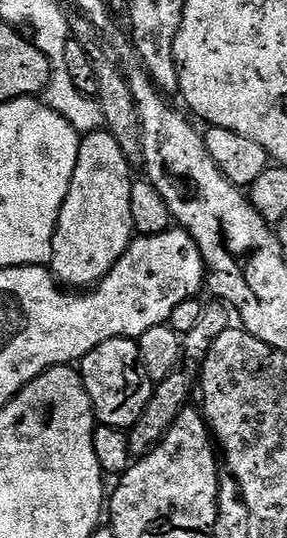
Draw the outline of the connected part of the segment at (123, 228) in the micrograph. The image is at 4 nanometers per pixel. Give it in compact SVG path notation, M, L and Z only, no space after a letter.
M108 131L82 136L75 175L53 236L51 272L62 286L85 289L96 285L119 263L135 239L131 219L131 187L135 180L132 172L123 147L115 143Z

